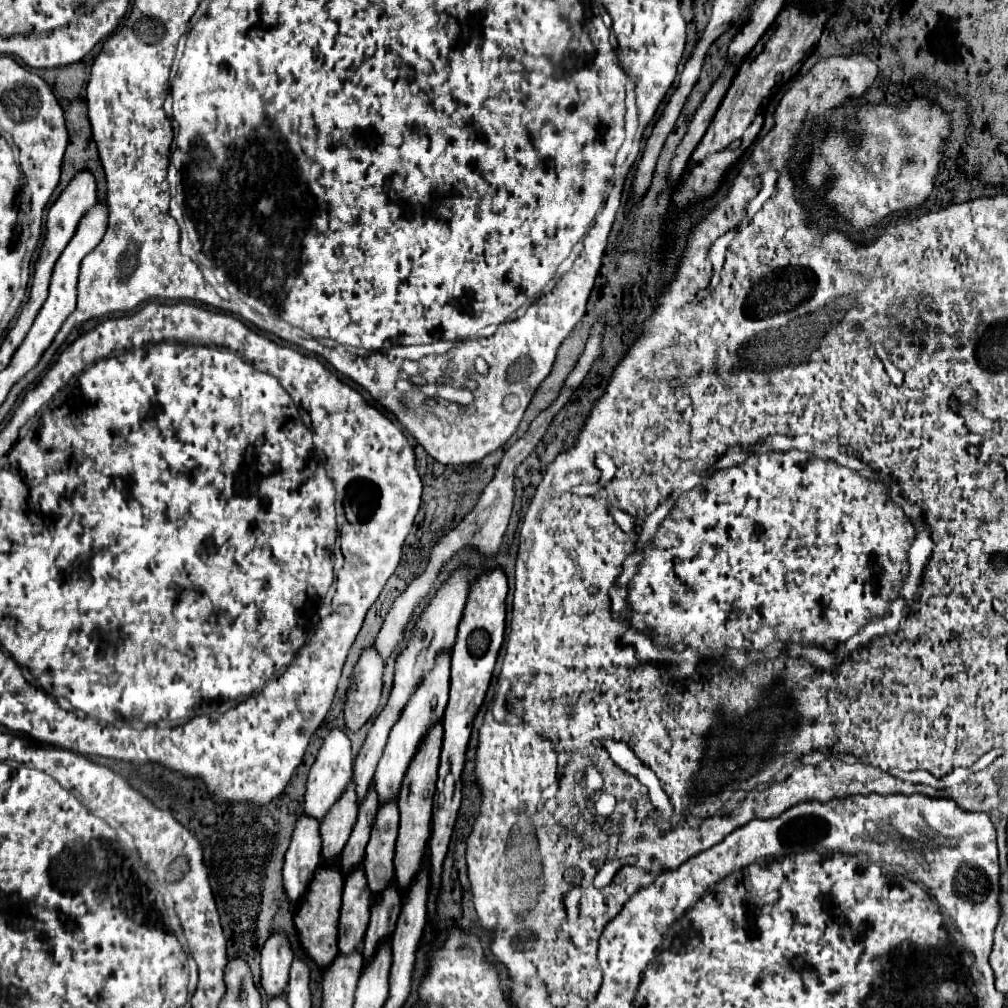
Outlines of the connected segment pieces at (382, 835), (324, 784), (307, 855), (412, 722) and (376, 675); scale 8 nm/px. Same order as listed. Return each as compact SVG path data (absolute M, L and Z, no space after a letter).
M385 804L379 808L371 840L365 850L365 874L369 888L379 894L393 880L393 854L399 830L399 808L397 804Z
M333 728L321 748L319 748L319 754L309 770L309 780L307 780L307 792L305 792L305 814L321 820L327 810L337 802L337 798L341 796L341 792L345 790L347 782L351 780L351 774L353 774L353 752L351 752L351 744L349 744L349 738L339 730L339 728Z
M301 814L295 822L295 830L291 836L291 844L289 850L285 854L285 866L283 866L283 884L285 884L285 892L289 896L289 900L299 900L303 896L303 892L307 890L315 868L321 862L321 832L319 832L319 824L317 820L307 820L305 814Z
M443 648L435 658L437 668L433 668L433 672L429 676L425 676L425 680L421 680L421 684L417 686L417 692L409 698L409 704L405 704L405 712L401 712L401 720L397 720L397 724L391 728L385 752L379 760L379 766L377 766L375 778L373 778L375 790L379 794L379 802L385 802L399 794L401 780L405 776L405 770L407 770L413 754L417 752L419 742L423 740L425 732L443 718L443 710L445 710L445 704L449 698L449 662L451 662L451 650Z
M375 646L363 648L351 678L351 686L345 698L345 726L359 730L377 710L381 700L381 676L383 660L377 656Z

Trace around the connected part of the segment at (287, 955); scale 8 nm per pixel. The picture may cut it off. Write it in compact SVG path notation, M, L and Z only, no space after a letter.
M275 930L261 948L261 986L267 996L285 992L291 960L293 950L287 934L283 930Z

